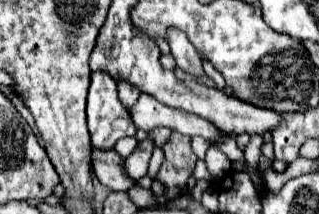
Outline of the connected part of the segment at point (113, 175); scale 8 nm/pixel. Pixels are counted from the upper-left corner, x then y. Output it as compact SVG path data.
M93 149L93 155L91 155L93 171L97 167L97 179L103 185L107 185L111 191L127 191L137 183L131 177L125 177L125 169L121 169L121 161L125 159L115 149L109 149L109 151Z

